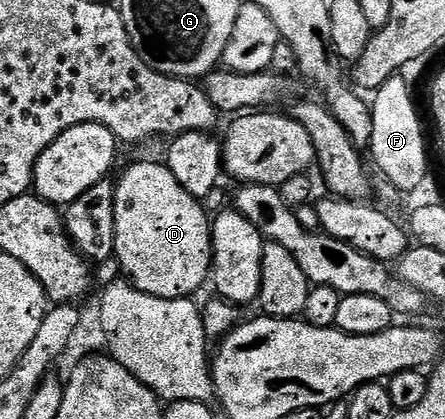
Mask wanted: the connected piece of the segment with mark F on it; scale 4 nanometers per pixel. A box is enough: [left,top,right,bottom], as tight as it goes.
[369,74,429,191]

